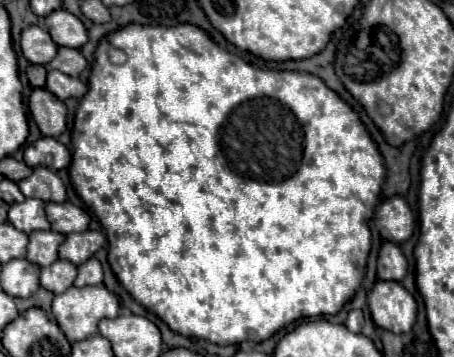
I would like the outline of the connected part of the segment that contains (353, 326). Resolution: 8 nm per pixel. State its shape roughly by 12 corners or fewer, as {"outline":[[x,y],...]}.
{"outline":[[352,310],[346,320],[350,332],[360,332],[364,324],[362,310]]}

